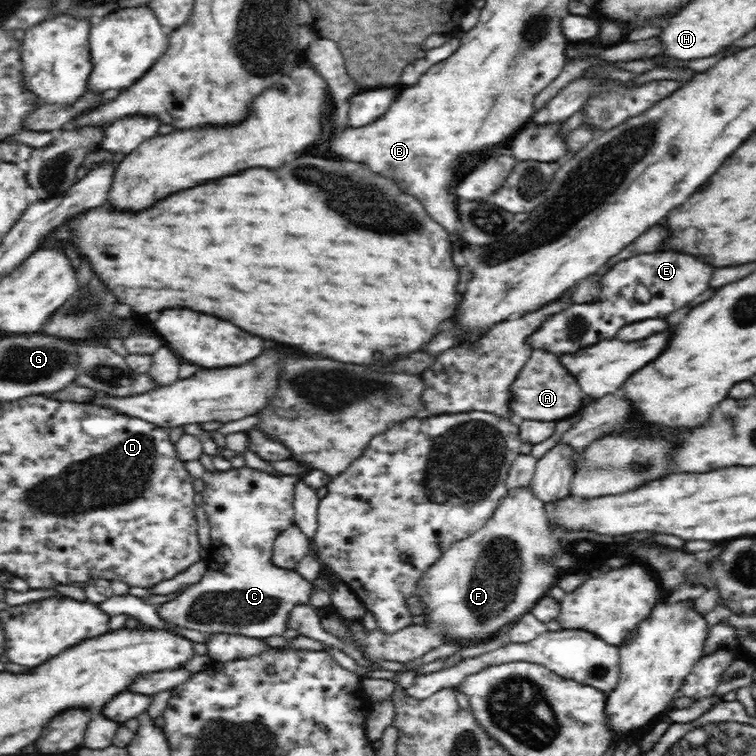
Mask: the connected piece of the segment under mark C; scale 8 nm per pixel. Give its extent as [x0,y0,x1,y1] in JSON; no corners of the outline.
[157,465,312,638]

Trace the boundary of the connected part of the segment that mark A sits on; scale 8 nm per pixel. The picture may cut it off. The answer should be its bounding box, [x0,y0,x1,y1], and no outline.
[507,347,584,422]

